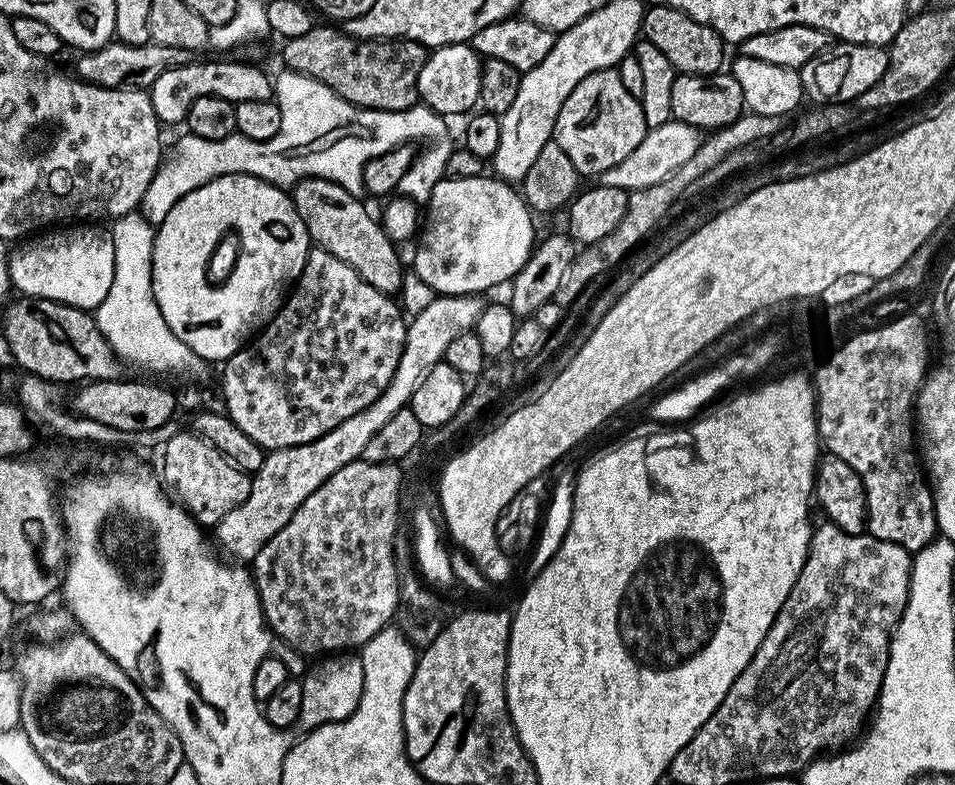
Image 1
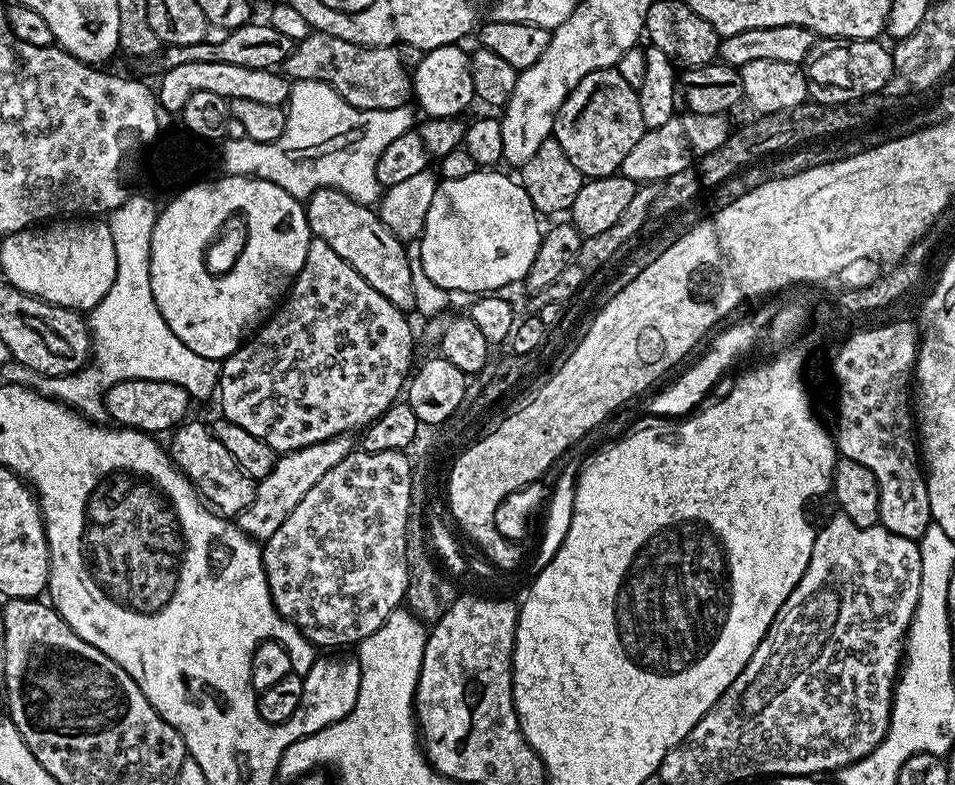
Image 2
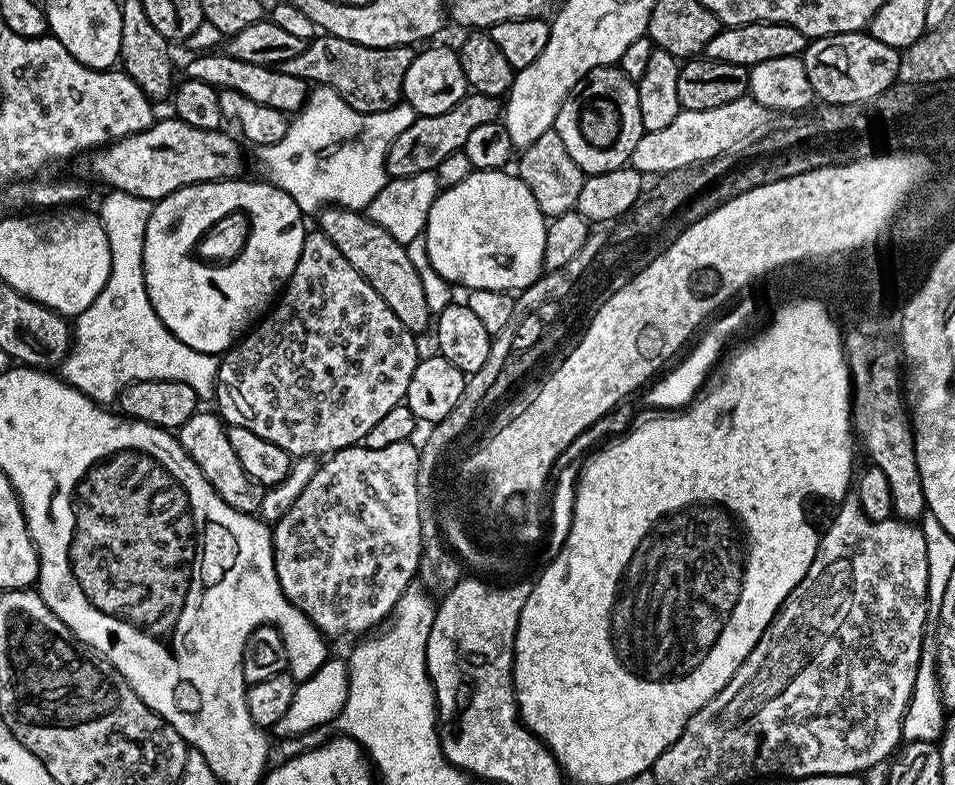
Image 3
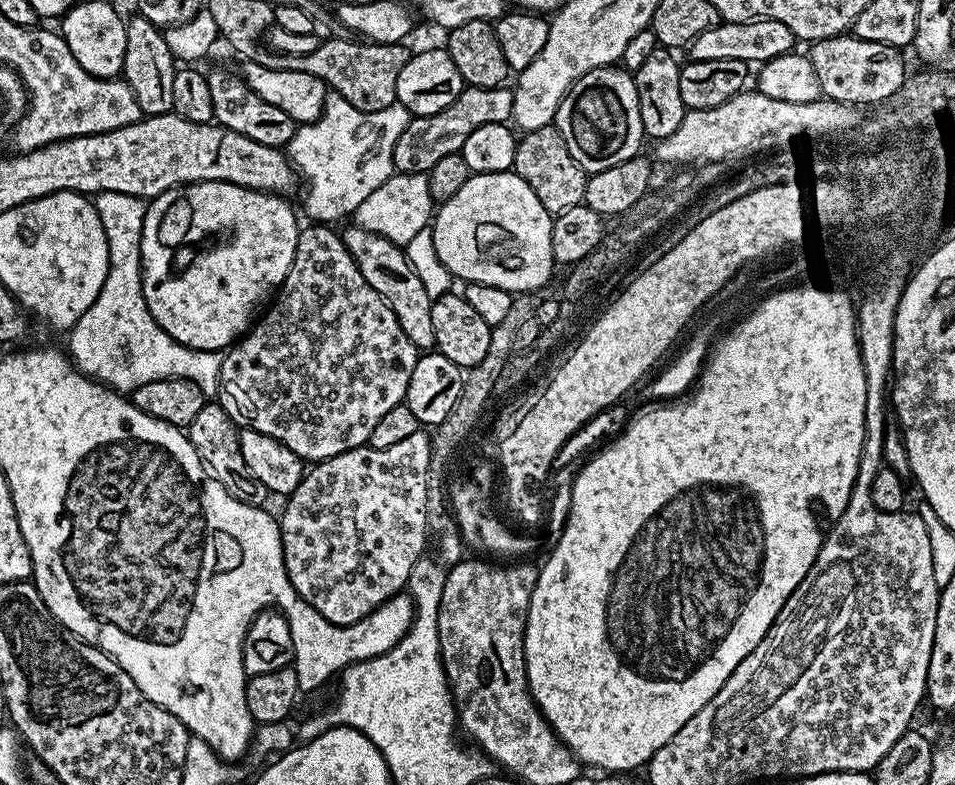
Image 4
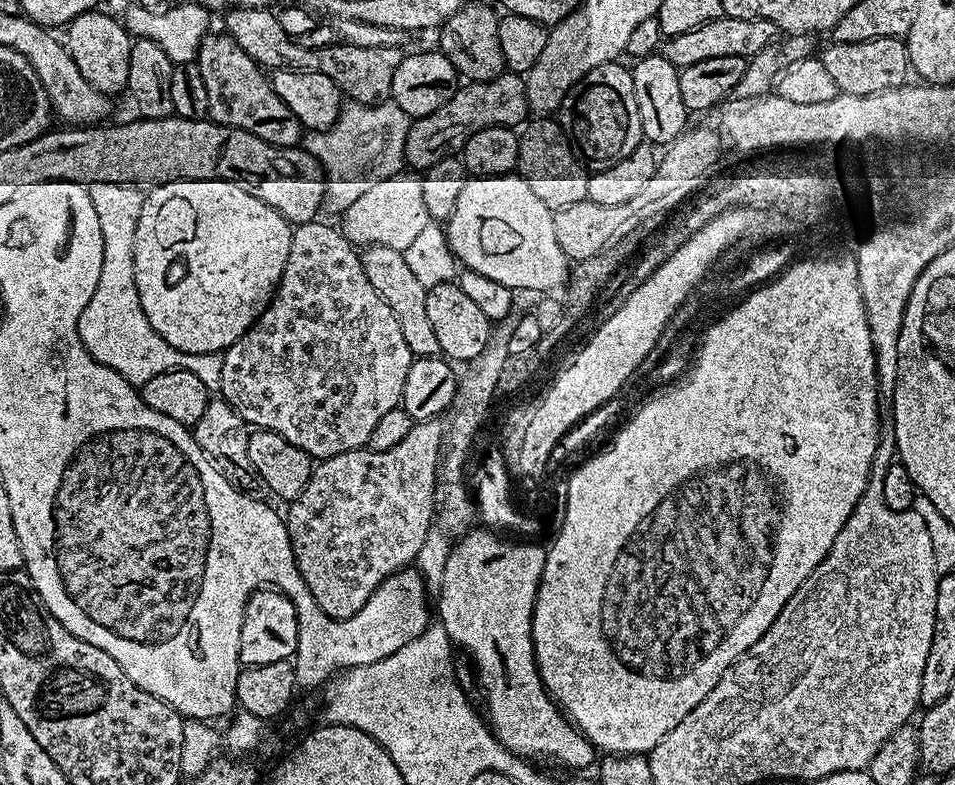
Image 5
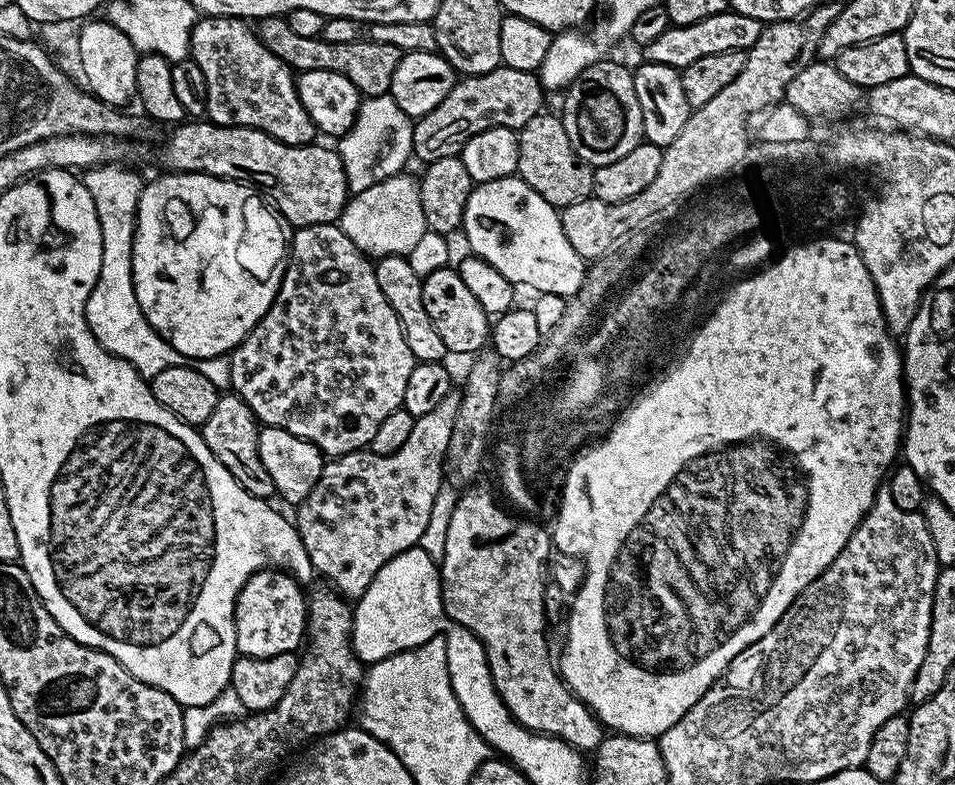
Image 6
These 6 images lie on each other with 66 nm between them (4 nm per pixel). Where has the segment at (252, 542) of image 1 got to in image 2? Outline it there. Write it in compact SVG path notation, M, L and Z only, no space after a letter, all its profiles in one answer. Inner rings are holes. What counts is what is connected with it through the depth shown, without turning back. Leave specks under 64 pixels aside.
M351 435L335 436L326 442L306 446L302 450L283 453L270 474L266 474L266 478L257 483L254 502L250 502L250 506L246 506L246 510L240 513L238 527L257 542L268 540L270 534L274 534L274 530L278 530L278 526L286 522L290 510L294 510L294 506L302 502L306 490L310 490L314 482L319 482L326 475L326 470L334 470L334 466L338 466L338 462L342 462L342 458L346 458L349 452L353 451L352 439Z

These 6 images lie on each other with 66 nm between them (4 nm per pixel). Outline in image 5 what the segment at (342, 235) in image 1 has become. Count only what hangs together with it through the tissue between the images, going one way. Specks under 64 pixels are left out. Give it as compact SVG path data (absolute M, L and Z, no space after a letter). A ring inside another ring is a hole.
M373 244L360 252L362 270L366 270L366 278L370 278L370 286L378 290L378 294L394 310L394 318L398 318L398 326L402 329L402 338L406 338L406 346L410 346L412 356L441 355L437 335L434 334L429 315L426 314L426 296L428 289L418 282L417 275L410 270L401 249L385 244Z

